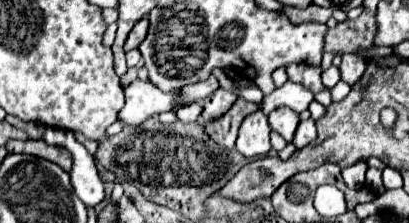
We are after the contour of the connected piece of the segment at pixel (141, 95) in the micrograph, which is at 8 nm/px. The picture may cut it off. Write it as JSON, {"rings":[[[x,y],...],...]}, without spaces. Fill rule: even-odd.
{"rings":[[[136,79],[128,87],[124,87],[124,93],[126,93],[126,103],[118,117],[128,125],[140,125],[154,113],[178,109],[174,103],[174,99],[178,97],[178,91],[162,93],[150,81]]]}

